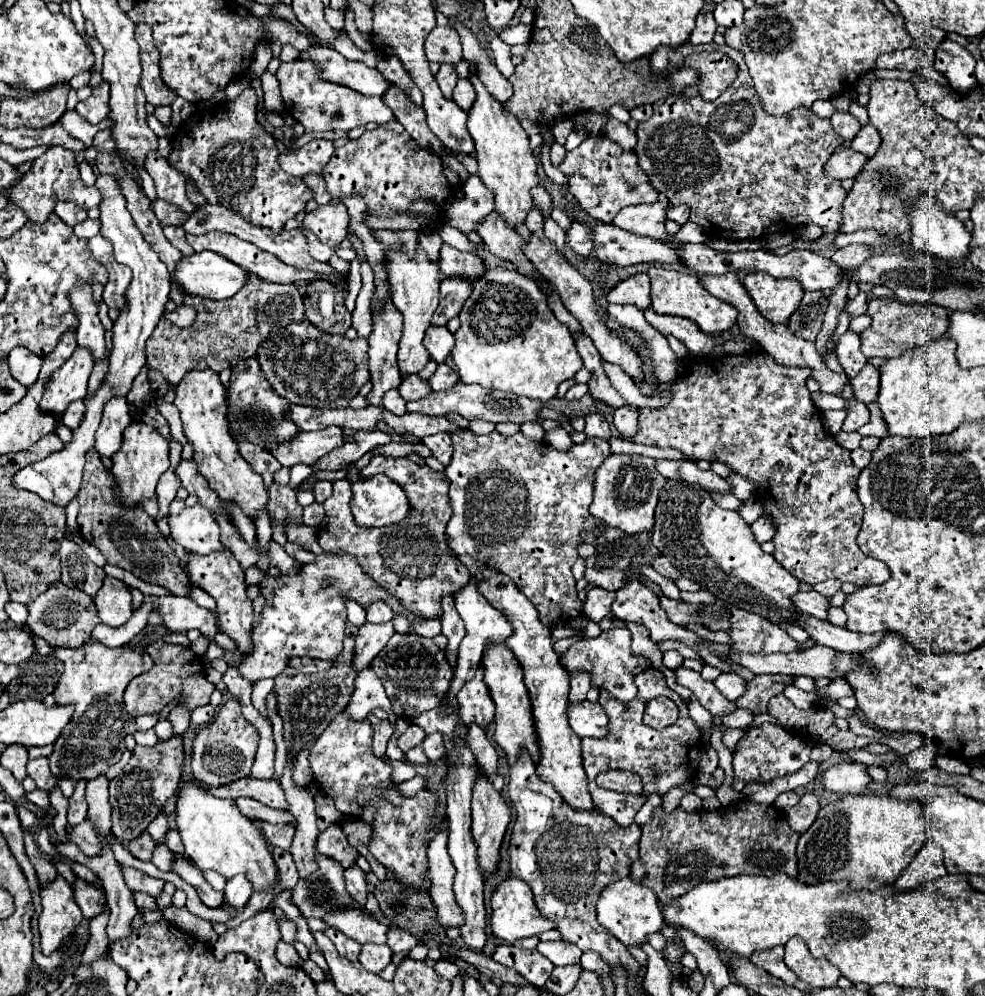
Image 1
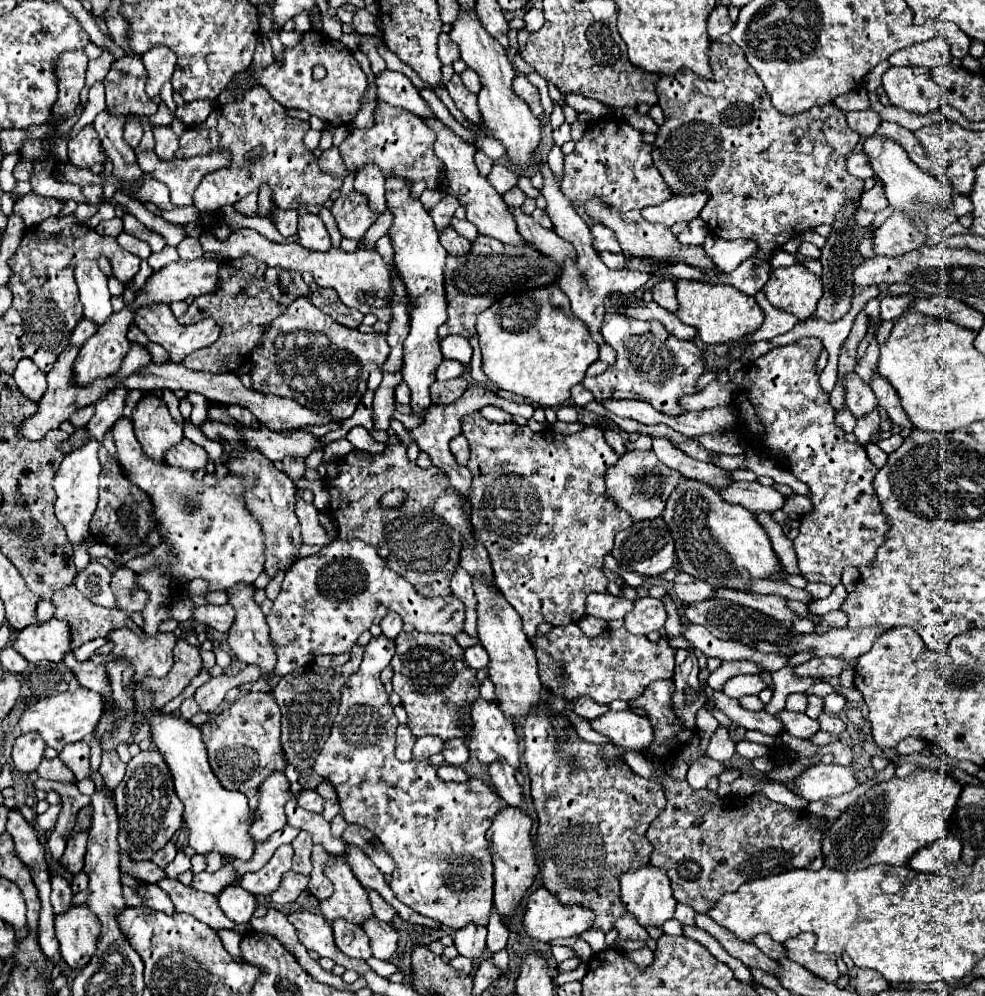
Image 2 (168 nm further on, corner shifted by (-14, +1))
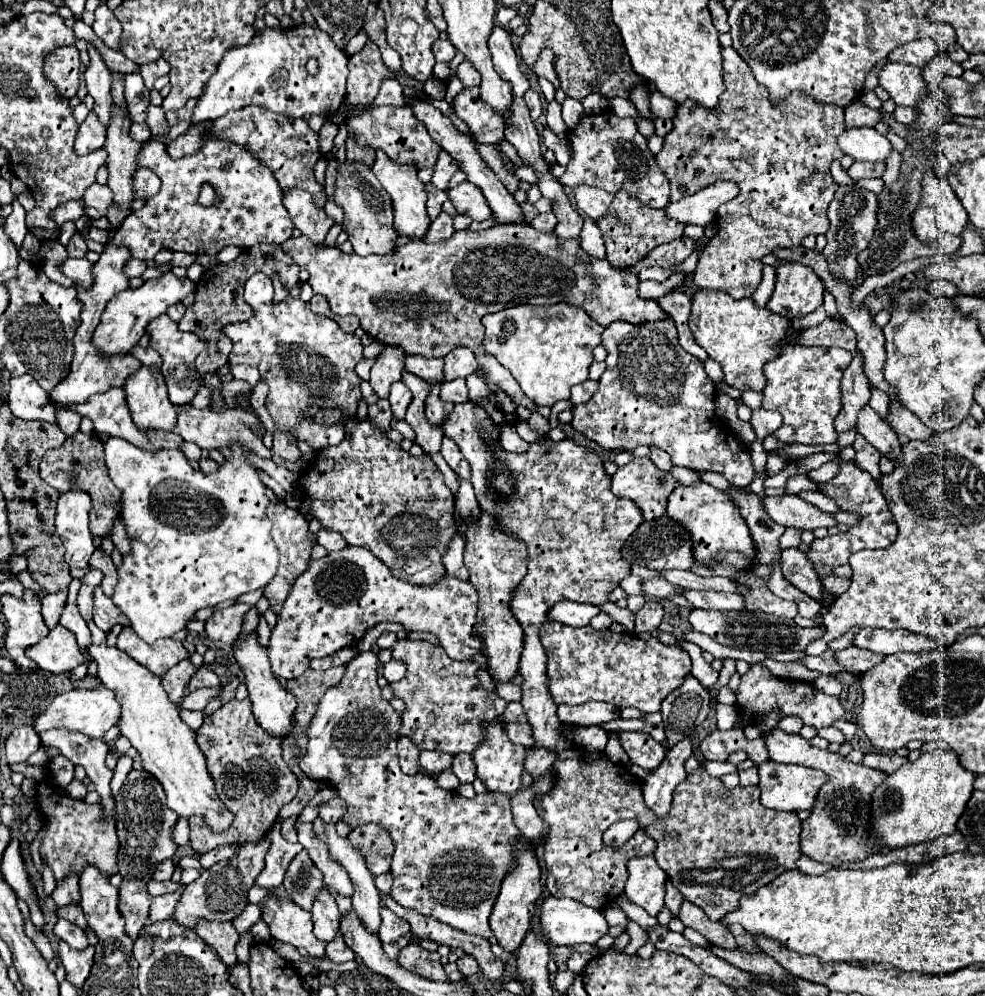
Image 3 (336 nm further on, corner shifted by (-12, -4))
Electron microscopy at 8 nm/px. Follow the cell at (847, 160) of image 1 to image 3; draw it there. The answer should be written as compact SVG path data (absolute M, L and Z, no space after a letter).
M855 161L847 169L847 175L853 181L859 181L859 179L867 179L867 177L881 177L883 169L885 169L885 163L861 163L861 161Z

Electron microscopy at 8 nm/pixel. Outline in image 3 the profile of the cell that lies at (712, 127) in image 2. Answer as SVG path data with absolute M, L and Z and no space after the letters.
M723 47L721 57L725 91L719 103L711 109L699 105L693 99L677 103L673 129L665 135L665 145L655 159L671 183L671 201L693 195L695 191L701 191L717 181L731 181L739 187L739 195L717 209L717 233L699 257L693 273L693 285L709 291L725 291L733 299L743 299L757 291L761 283L761 271L765 267L761 259L765 255L771 255L777 249L797 247L805 235L819 235L829 229L827 207L839 187L829 173L829 165L831 161L845 155L839 149L837 139L845 133L847 127L843 123L841 107L813 103L813 99L809 99L805 93L791 95L789 103L773 107L769 103L767 91L753 79L749 65L737 55L733 47Z

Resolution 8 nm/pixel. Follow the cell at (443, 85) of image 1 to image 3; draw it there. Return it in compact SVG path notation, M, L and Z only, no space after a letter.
M479 87L463 89L453 99L455 115L469 125L479 143L499 143L503 139L503 117L479 97Z

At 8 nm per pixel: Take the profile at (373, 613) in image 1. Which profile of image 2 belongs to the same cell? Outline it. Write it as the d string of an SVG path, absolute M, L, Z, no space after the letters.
M391 612L391 614L387 614L387 616L381 620L381 628L383 628L383 634L393 640L395 636L399 636L399 632L401 632L401 628L403 628L403 622L401 622L399 614Z

